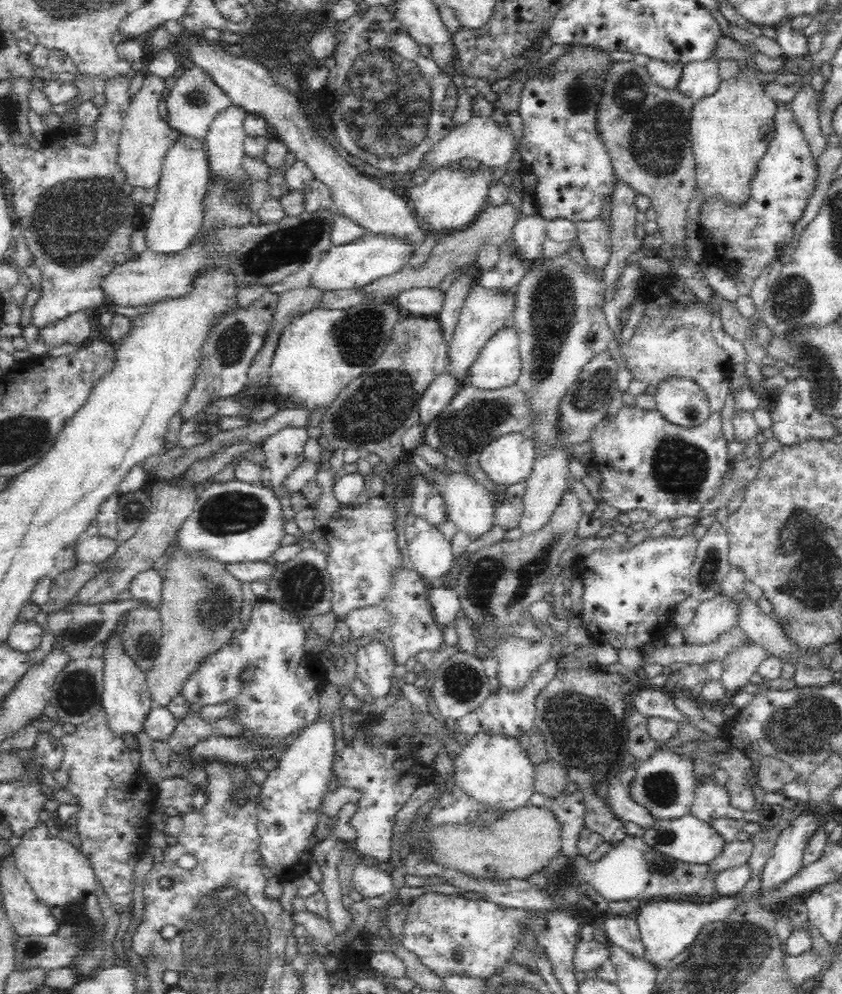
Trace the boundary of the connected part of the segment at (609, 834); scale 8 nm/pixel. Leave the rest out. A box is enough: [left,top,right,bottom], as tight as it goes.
[584,791,625,847]

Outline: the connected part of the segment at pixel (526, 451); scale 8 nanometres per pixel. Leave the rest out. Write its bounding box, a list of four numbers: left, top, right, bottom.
[477,432,534,484]

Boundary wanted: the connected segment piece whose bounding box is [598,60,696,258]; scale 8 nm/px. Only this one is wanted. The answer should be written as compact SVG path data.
M630 60L615 61L612 64L612 74L608 74L607 92L600 110L598 129L606 141L613 168L636 193L649 198L649 204L656 211L656 221L659 231L666 242L678 242L676 257L681 257L680 243L684 237L684 218L689 203L695 198L693 192L696 182L696 159L692 148L692 137L689 127L689 112L695 100L682 95L677 89L664 89L657 86L646 72L645 66L640 66Z

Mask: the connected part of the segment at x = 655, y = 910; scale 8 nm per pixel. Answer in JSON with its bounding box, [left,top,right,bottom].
[635,896,736,973]

